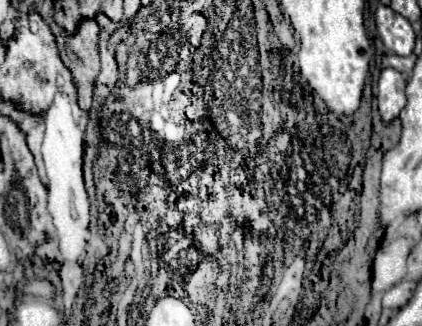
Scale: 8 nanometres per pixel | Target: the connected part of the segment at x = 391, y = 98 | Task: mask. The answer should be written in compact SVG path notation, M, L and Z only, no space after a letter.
M384 69L378 81L378 111L382 123L392 123L406 105L406 83L404 77L396 69Z

